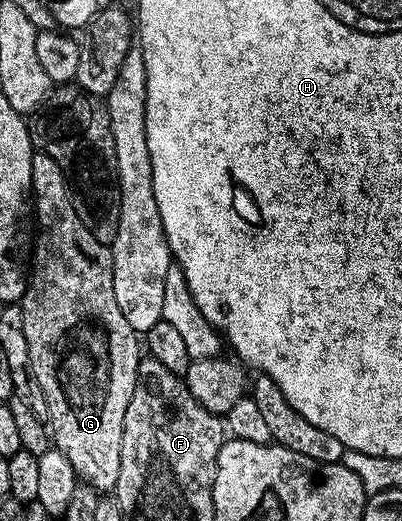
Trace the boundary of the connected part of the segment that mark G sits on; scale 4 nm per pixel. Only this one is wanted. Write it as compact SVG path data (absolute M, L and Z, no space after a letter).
M40 152L34 153L31 160L31 184L33 185L35 211L35 245L31 255L29 287L25 289L25 295L21 297L19 305L23 312L23 333L27 336L27 352L31 352L33 379L37 381L45 397L47 425L51 431L52 445L61 450L63 456L67 456L67 460L71 460L71 468L75 468L77 477L82 483L93 486L98 492L113 492L117 489L119 456L123 452L123 416L127 416L127 404L131 404L131 396L135 392L135 380L143 357L143 346L139 341L137 331L131 328L131 324L127 324L127 320L115 300L113 251L106 243L95 240L95 236L91 236L91 232L87 232L83 220L79 220L73 203L74 193L65 174L59 168L59 164L55 164L55 160L51 160L51 156Z

